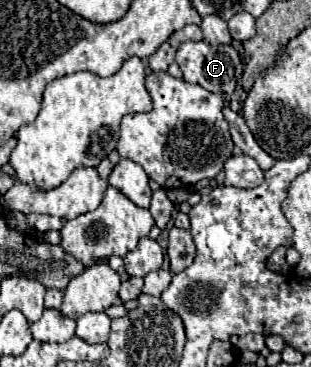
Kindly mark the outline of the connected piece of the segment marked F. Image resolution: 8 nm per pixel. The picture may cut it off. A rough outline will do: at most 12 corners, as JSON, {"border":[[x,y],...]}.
{"border":[[187,40],[175,62],[189,84],[233,94],[241,56],[233,44]]}

